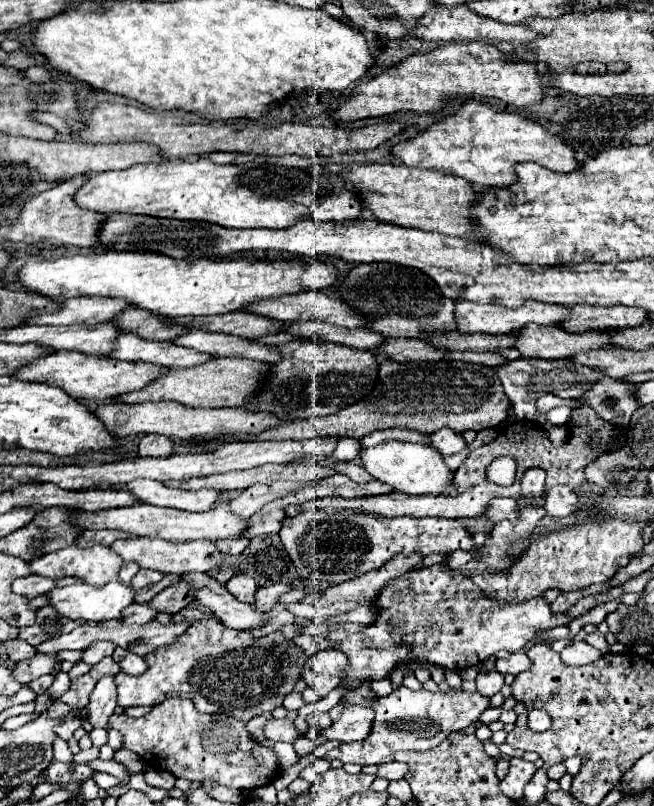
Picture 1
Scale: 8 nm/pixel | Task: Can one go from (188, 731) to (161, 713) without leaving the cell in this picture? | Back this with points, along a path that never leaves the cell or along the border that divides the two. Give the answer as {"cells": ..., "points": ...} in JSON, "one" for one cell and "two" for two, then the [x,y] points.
{"cells":"one","points":[[174,724]]}

